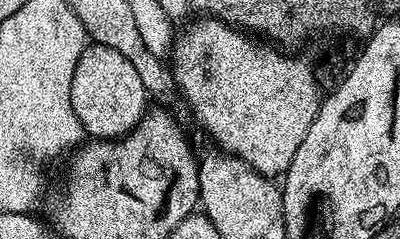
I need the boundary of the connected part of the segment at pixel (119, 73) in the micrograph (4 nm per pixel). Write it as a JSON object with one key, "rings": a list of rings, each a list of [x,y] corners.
{"rings":[[[101,43],[88,45],[74,71],[70,100],[78,121],[93,140],[120,139],[131,134],[150,105],[150,96],[138,77],[138,69],[118,53]]]}

